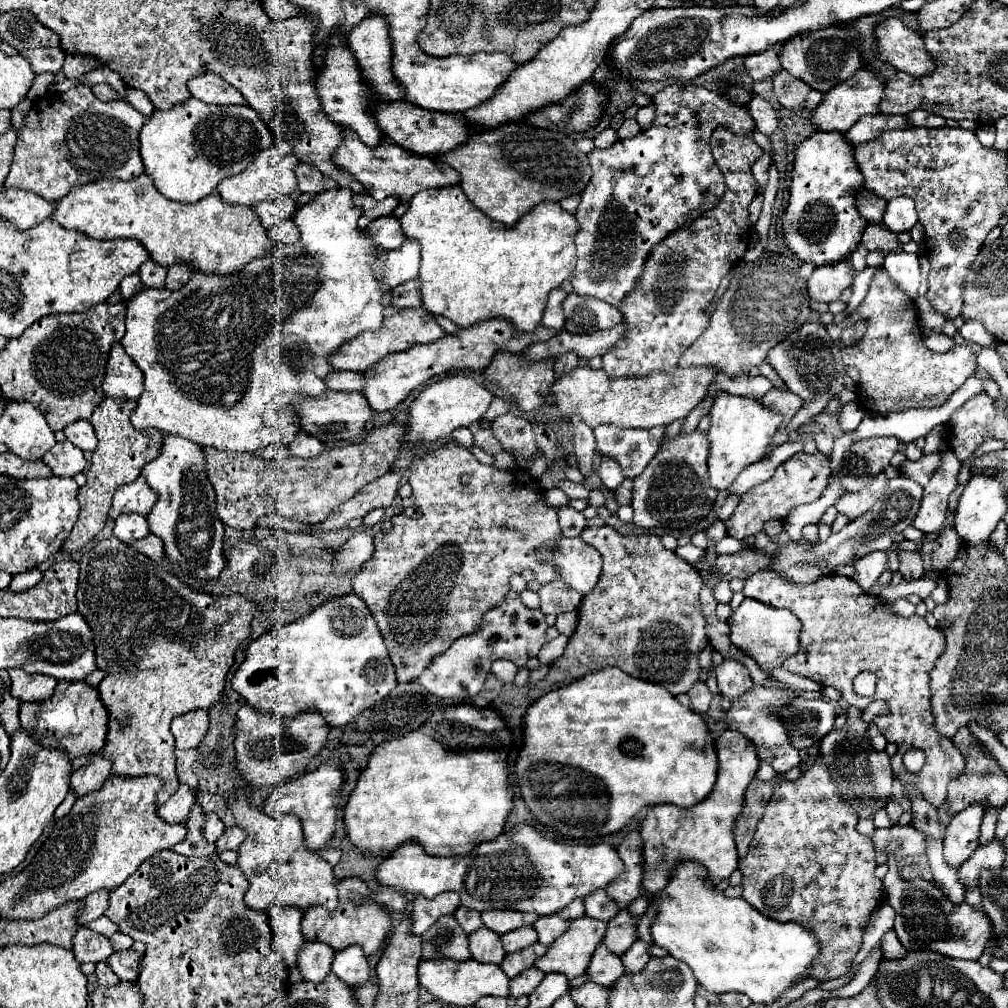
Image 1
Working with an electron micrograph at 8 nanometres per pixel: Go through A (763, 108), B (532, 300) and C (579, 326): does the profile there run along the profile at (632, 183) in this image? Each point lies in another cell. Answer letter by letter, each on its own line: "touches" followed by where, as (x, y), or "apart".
A: touches (752, 118)
B: touches (576, 234)
C: touches (597, 298)

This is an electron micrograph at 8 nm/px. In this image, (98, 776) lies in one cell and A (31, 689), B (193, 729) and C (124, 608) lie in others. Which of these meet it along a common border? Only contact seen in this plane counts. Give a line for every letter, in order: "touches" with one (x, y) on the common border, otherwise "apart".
A: apart
B: apart
C: touches (110, 761)

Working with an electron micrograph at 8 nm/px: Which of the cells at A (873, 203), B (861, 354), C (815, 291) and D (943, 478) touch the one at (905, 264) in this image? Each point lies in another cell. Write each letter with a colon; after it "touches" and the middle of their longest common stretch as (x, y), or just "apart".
A: apart
B: touches (894, 283)
C: apart
D: apart

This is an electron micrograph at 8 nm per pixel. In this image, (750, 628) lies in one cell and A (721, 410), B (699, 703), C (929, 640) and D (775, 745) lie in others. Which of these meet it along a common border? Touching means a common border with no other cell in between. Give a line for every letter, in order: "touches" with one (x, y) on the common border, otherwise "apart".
A: apart
B: apart
C: touches (791, 612)
D: touches (774, 667)

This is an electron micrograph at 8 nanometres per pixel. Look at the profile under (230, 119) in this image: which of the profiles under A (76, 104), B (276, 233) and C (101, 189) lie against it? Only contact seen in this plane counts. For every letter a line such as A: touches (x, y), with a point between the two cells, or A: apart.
A: touches (139, 146)
B: apart
C: touches (170, 198)

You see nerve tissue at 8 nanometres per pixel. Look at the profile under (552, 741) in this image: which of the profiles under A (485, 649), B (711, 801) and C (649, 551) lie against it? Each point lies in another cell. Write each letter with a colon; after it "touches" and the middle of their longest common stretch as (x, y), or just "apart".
A: apart
B: touches (706, 796)
C: touches (621, 670)

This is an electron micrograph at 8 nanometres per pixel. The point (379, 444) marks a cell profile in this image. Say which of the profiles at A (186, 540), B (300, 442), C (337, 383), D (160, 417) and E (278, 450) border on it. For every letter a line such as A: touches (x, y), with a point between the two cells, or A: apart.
A: touches (213, 487)
B: touches (305, 457)
C: apart
D: touches (226, 450)
E: touches (267, 459)

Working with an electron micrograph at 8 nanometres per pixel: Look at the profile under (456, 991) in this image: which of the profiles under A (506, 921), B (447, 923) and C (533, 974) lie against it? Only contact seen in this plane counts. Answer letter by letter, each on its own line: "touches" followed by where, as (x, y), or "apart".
A: apart
B: touches (446, 958)
C: touches (508, 987)

